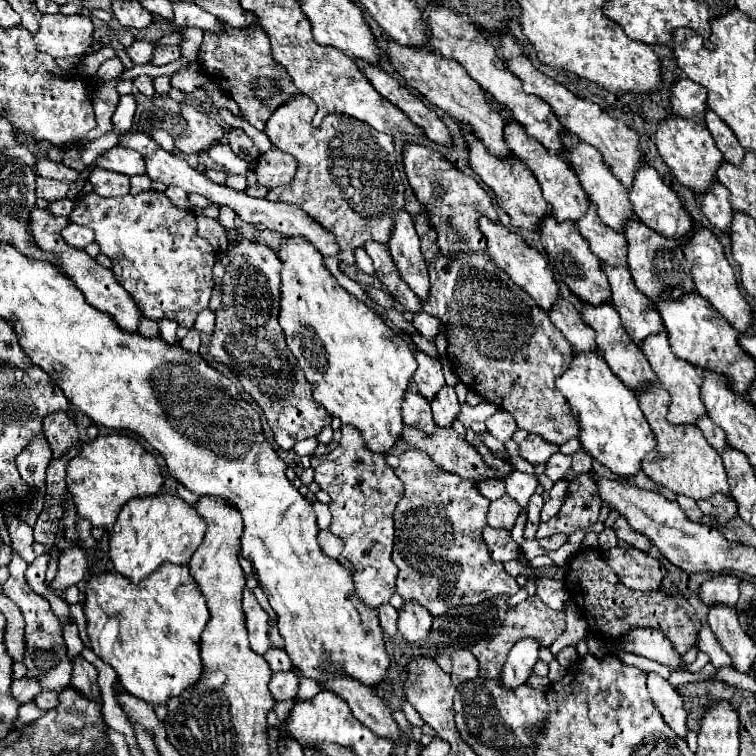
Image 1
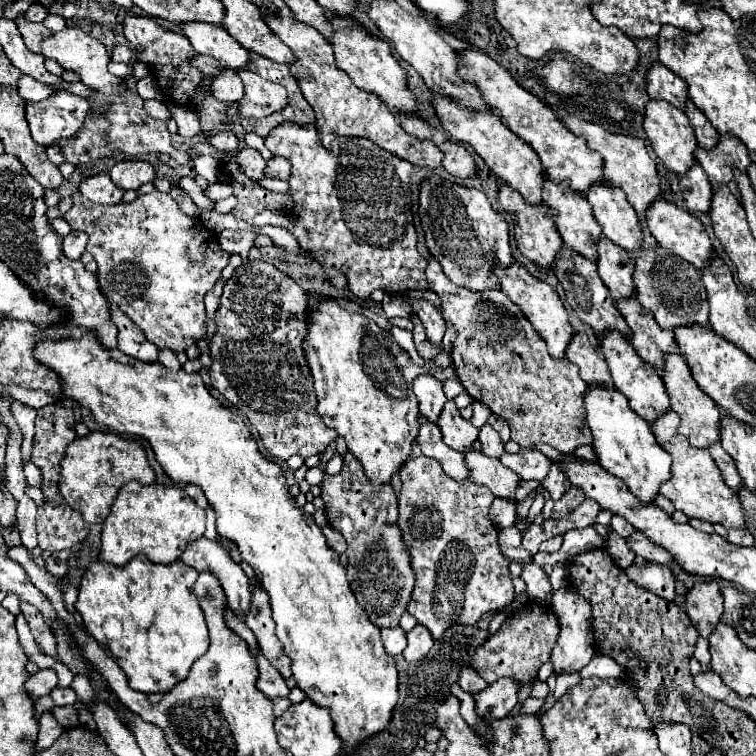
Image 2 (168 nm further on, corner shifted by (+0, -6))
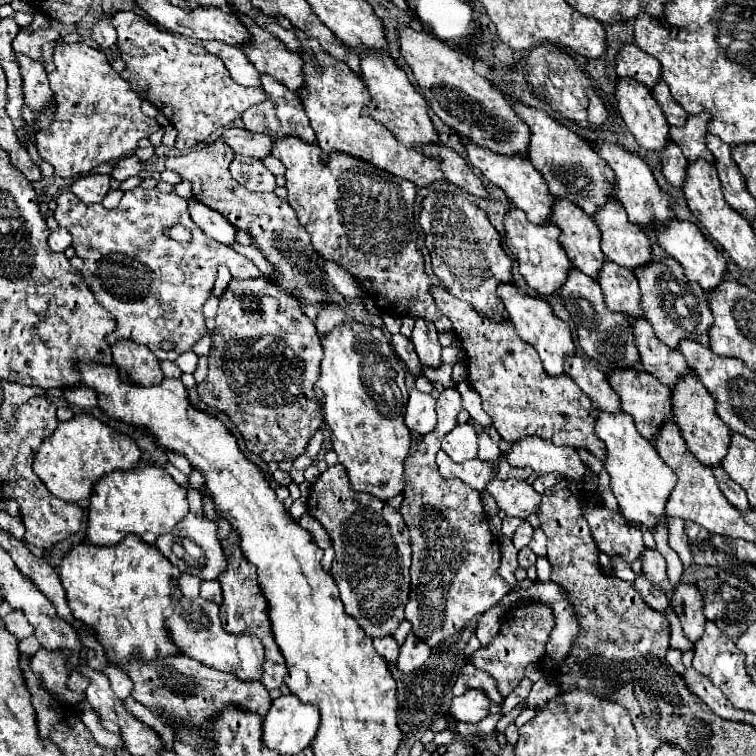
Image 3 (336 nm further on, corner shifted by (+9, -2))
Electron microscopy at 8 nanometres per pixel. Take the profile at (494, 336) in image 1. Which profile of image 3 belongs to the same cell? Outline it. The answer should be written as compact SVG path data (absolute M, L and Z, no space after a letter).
M434 286L432 296L436 298L440 312L446 314L454 322L454 334L460 340L460 344L466 352L466 358L468 358L468 368L470 368L468 384L480 394L482 408L490 416L492 426L498 430L502 440L516 442L516 440L526 438L526 436L540 436L542 440L550 440L552 444L558 444L558 446L586 448L598 460L604 462L604 456L606 456L604 442L596 436L596 430L594 430L598 412L594 410L592 400L572 382L572 378L568 378L564 374L556 376L556 378L544 374L540 356L536 354L536 350L532 346L528 346L524 340L518 338L510 320L496 322L496 320L490 320L490 318L480 318L480 314L476 314L476 310L472 310L472 306L450 296L444 290L444 286Z

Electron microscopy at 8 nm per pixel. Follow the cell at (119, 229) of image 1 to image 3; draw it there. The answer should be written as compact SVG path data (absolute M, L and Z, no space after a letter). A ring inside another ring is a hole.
M132 188L124 192L120 206L114 210L106 210L102 204L84 204L70 190L62 192L56 202L54 218L72 234L72 246L84 260L84 280L96 300L118 322L118 328L106 336L110 346L120 340L132 340L148 346L160 362L174 362L208 334L202 308L212 294L218 266L226 264L232 278L238 280L260 276L252 260L208 238L192 222L186 200L174 192ZM174 224L190 228L192 240L180 244L166 238L164 228ZM166 338L176 342L176 350L164 352L160 348L160 342Z

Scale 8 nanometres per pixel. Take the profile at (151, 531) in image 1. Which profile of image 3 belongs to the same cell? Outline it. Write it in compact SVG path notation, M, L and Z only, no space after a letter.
M136 466L130 470L116 470L100 478L94 484L88 506L88 542L98 546L118 544L126 534L136 534L144 542L154 544L160 534L172 532L174 526L188 514L186 488L174 482L174 478L156 466Z

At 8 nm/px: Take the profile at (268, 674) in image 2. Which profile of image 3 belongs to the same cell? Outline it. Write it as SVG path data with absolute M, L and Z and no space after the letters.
M180 596L178 604L174 606L174 614L166 618L166 628L180 654L190 656L202 662L204 666L230 672L240 680L260 680L264 664L264 648L260 640L256 636L252 640L250 636L228 634L222 628L222 622L218 618L218 606L214 602L208 602L200 596L198 598Z

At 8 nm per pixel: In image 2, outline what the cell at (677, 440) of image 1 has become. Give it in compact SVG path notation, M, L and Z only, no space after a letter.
M667 410L663 416L659 416L653 424L651 430L657 438L657 444L673 456L673 466L671 466L671 478L661 484L659 492L667 496L677 510L681 510L687 518L701 518L711 524L719 522L725 528L745 528L745 518L741 510L741 502L731 490L721 476L721 470L717 468L715 460L711 454L703 448L693 448L687 438L681 438L677 432L679 426L679 414L673 410Z

